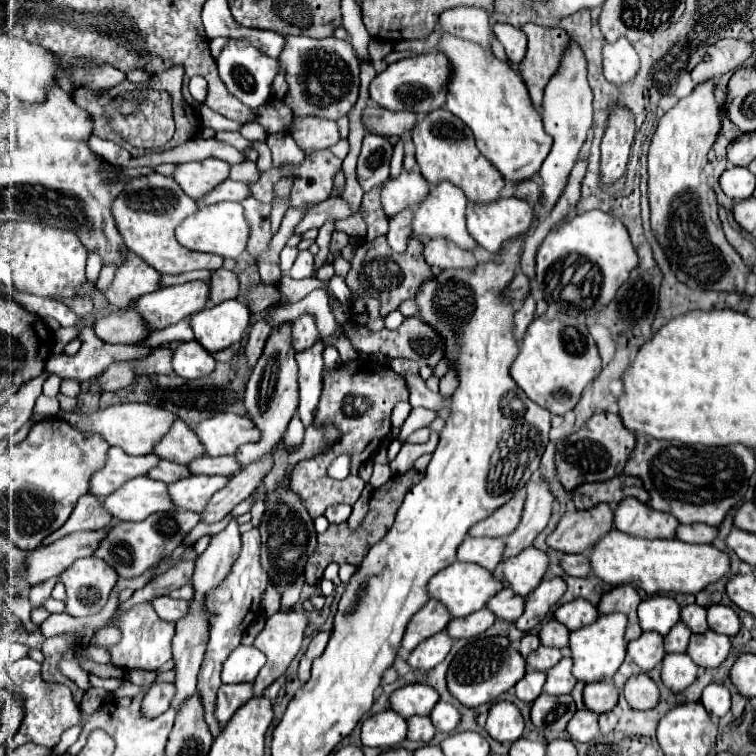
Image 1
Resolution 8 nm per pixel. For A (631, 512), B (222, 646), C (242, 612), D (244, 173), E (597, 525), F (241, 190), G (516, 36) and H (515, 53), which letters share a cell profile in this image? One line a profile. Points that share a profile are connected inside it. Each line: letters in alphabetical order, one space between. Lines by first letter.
A
B C
D
E
F
G H

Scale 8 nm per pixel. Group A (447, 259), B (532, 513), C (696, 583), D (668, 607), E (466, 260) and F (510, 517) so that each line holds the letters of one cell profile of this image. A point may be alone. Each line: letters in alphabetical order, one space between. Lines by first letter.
A E
B
C
D
F

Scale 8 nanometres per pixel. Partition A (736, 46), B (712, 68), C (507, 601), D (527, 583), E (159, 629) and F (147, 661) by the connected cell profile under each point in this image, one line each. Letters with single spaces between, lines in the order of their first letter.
A B
C
D
E F

